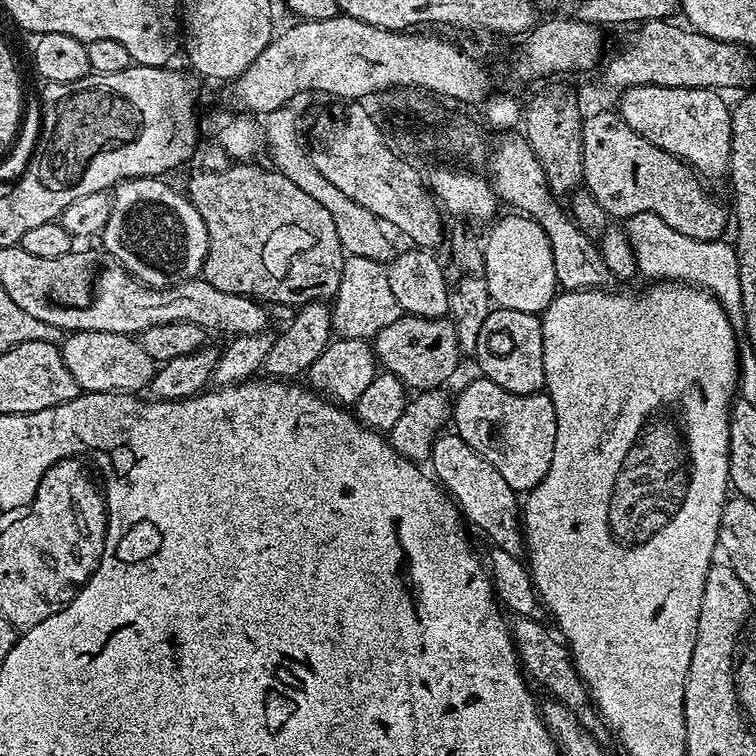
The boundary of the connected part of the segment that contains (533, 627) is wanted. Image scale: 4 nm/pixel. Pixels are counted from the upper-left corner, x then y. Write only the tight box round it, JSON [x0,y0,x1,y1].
[510,615,599,730]

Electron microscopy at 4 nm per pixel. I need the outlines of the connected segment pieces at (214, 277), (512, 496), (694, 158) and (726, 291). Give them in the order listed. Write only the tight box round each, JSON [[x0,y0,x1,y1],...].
[[186,162,346,306],[430,432,526,558],[618,84,732,181],[626,212,742,322]]

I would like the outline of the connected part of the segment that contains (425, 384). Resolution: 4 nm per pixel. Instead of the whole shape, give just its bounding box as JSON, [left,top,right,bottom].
[374,314,462,390]

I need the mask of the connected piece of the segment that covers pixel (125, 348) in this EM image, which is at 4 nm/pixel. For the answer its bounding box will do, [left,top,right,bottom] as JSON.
[59,332,158,393]

